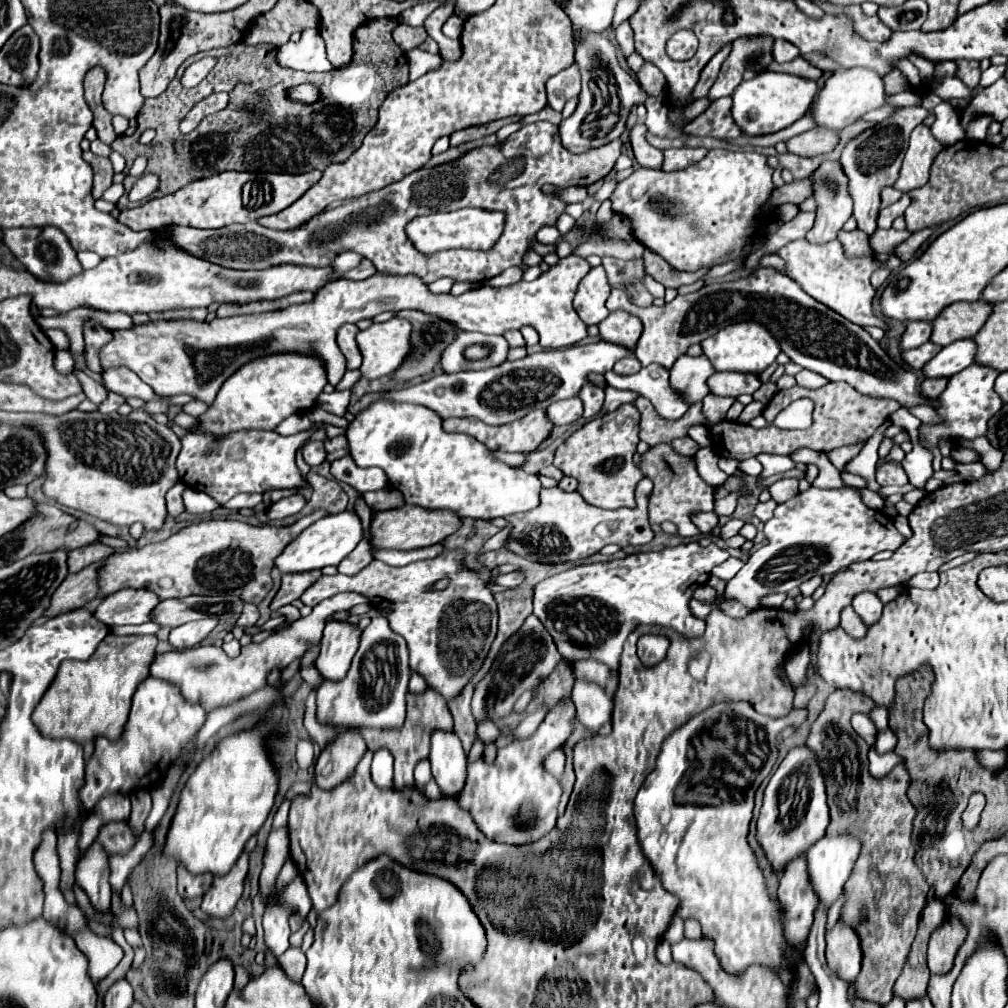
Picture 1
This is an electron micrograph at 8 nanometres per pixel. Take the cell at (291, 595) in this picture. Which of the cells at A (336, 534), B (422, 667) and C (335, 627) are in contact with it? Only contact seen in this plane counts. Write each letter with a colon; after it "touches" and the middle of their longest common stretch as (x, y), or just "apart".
A: touches (302, 572)
B: touches (310, 586)
C: apart

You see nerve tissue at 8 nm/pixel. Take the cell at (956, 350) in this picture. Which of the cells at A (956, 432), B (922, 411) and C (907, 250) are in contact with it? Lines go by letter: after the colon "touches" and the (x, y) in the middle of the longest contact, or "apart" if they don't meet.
A: touches (960, 370)
B: apart
C: apart

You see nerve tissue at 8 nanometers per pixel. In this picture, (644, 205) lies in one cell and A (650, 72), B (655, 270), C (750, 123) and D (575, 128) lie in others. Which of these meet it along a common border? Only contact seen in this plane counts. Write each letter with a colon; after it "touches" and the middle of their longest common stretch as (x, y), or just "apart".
A: apart
B: touches (671, 264)
C: apart
D: apart

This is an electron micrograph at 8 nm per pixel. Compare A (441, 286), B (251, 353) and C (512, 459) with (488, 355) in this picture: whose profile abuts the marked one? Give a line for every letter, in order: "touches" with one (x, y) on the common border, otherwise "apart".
A: apart
B: touches (481, 332)
C: apart

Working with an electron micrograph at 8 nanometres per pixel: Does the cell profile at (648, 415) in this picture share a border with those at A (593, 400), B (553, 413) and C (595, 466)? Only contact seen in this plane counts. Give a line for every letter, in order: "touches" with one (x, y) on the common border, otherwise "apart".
A: apart
B: apart
C: touches (639, 421)

